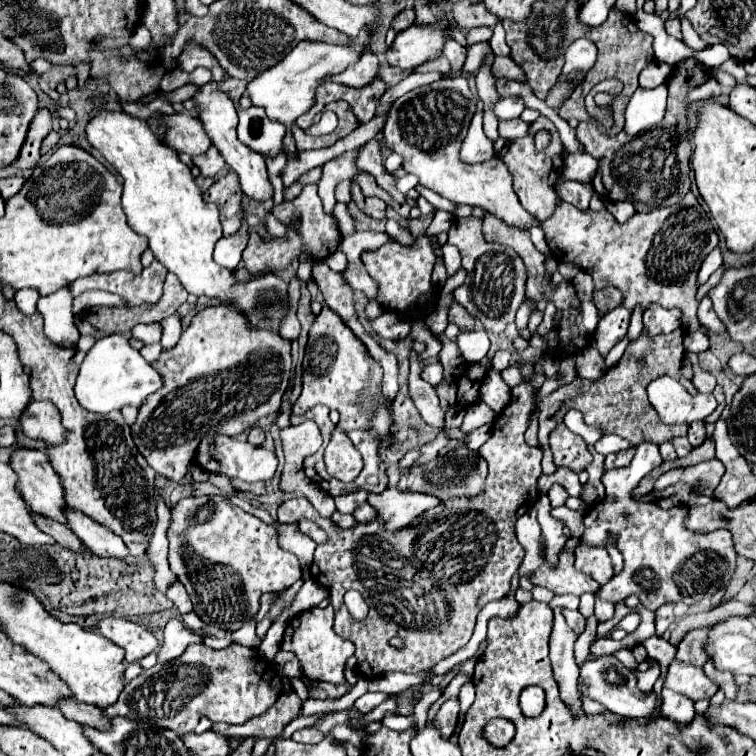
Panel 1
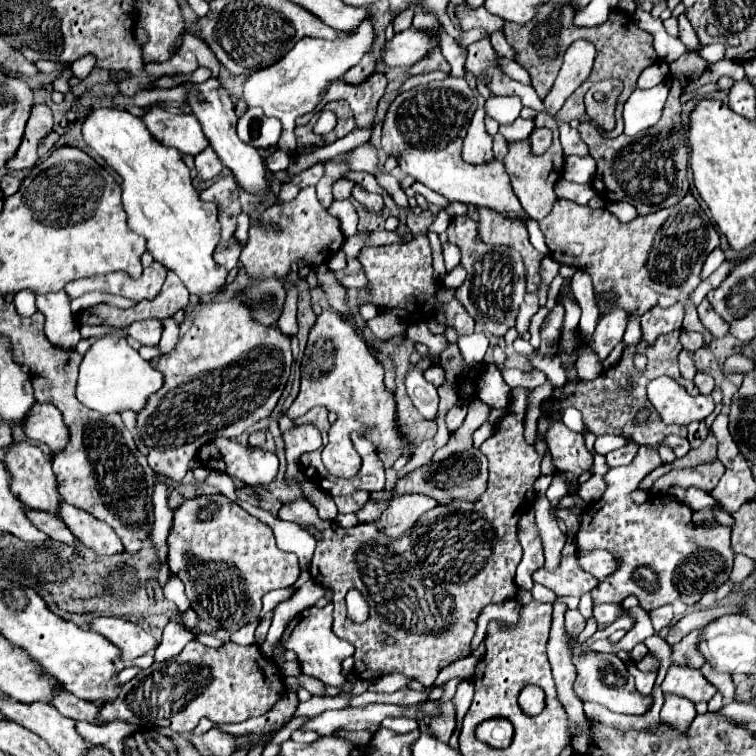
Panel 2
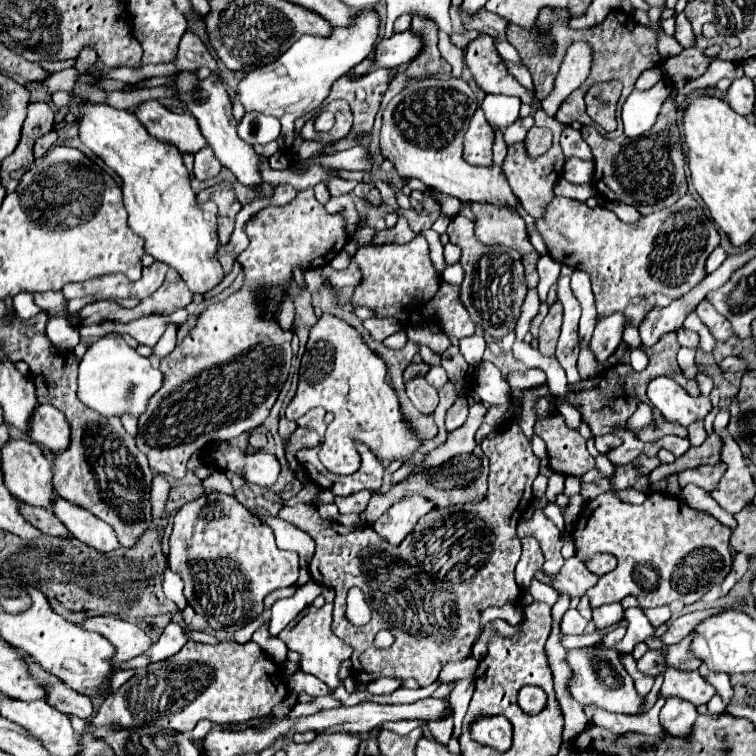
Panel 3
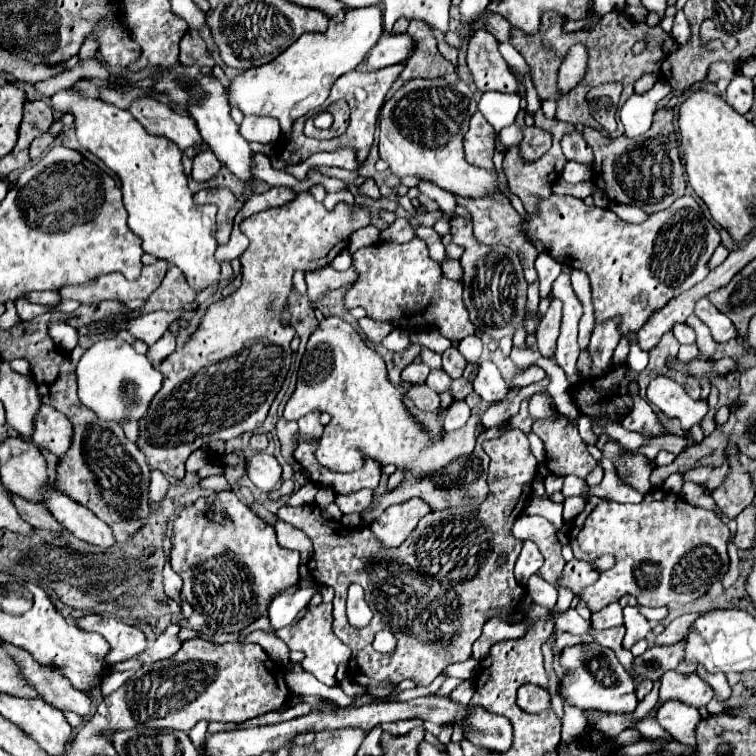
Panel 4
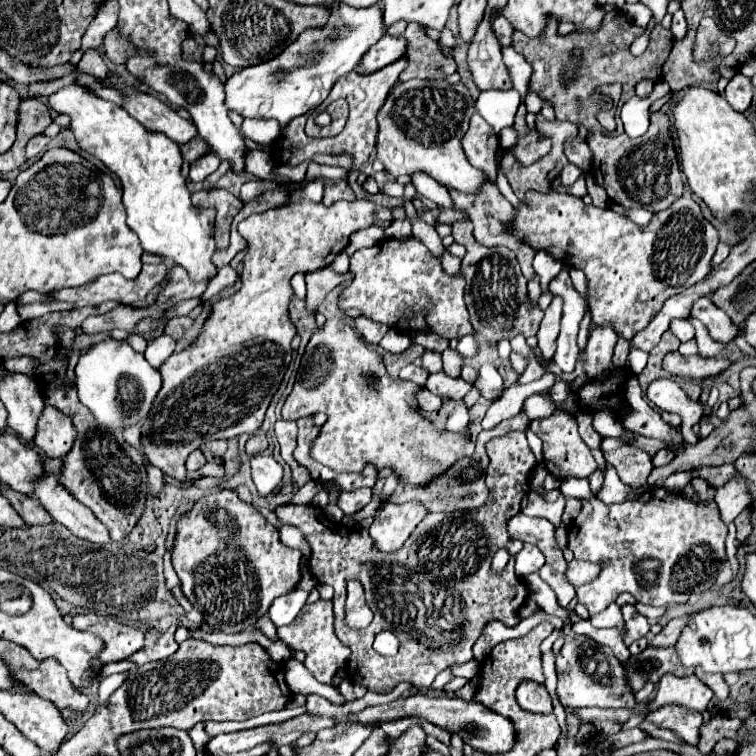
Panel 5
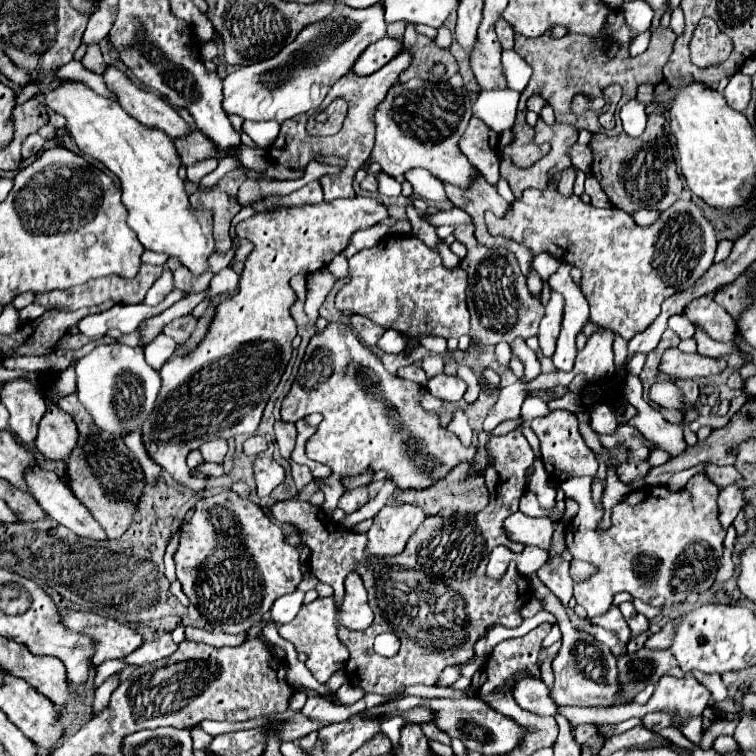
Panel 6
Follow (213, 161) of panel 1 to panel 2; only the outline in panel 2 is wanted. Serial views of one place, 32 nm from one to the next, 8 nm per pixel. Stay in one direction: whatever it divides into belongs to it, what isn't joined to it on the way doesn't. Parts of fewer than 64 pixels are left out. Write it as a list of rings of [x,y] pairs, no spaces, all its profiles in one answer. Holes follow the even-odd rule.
[[[210,146],[196,156],[196,172],[198,172],[200,180],[210,180],[210,178],[218,176],[220,170],[222,170],[222,164]]]

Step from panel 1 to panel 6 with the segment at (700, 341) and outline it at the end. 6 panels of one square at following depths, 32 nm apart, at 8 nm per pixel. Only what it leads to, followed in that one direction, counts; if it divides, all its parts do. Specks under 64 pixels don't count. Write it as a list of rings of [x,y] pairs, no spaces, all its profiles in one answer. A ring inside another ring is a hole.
[[[672,316],[672,318],[668,320],[668,326],[670,326],[682,340],[684,340],[684,338],[692,338],[694,332],[696,332],[694,324],[692,324],[690,320],[684,320],[684,316]]]

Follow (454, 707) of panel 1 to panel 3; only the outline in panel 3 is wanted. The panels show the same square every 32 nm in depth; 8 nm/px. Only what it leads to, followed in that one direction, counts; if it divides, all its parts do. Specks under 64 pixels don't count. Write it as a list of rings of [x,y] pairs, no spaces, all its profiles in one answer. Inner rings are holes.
[[[452,718],[442,720],[442,722],[426,722],[426,726],[434,734],[434,738],[440,740],[440,744],[448,744],[452,736]]]

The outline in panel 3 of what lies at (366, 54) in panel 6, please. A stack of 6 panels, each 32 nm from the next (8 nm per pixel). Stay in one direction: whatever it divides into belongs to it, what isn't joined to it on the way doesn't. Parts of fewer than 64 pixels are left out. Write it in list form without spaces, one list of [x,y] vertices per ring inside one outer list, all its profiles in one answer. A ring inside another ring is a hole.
[[[412,32],[394,34],[390,38],[384,36],[374,48],[374,54],[370,56],[372,68],[406,66],[420,52],[420,48],[422,48],[422,40]]]

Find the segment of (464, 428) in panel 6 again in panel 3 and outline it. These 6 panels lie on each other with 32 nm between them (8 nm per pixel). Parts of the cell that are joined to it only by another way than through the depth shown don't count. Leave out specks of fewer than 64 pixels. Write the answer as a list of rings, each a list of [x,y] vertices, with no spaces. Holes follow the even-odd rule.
[[[458,398],[454,406],[446,412],[446,430],[456,430],[460,428],[468,418],[468,402],[464,398]]]

